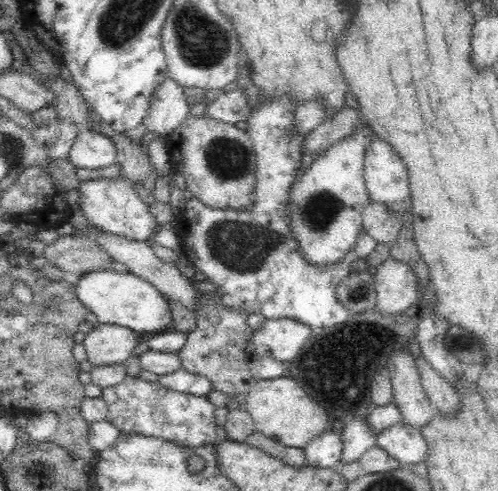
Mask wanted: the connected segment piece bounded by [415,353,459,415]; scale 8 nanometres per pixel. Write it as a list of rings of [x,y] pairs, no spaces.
[[[420,354],[415,360],[420,373],[420,382],[424,387],[433,408],[444,415],[457,413],[459,396],[452,384],[434,370],[426,357]]]

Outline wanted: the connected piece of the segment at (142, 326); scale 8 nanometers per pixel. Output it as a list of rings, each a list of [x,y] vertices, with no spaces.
[[[94,270],[74,279],[74,292],[80,303],[97,316],[98,323],[130,328],[142,332],[162,333],[172,322],[168,299],[147,280],[130,272]]]

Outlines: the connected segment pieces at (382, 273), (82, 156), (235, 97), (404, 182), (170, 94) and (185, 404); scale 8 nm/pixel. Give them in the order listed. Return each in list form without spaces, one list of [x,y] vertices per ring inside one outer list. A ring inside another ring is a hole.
[[[388,257],[376,267],[376,310],[382,315],[403,317],[407,308],[420,303],[417,283],[408,263]]]
[[[88,129],[79,131],[66,159],[76,168],[96,170],[115,164],[116,156],[114,141],[109,136]]]
[[[237,87],[233,91],[224,91],[220,98],[216,98],[207,106],[204,115],[227,123],[236,123],[246,120],[250,112],[251,108],[244,90]]]
[[[376,134],[364,151],[363,177],[370,200],[386,204],[396,214],[411,210],[406,165],[392,145]]]
[[[170,76],[157,83],[153,94],[154,100],[150,102],[143,123],[146,125],[146,130],[166,138],[190,115],[190,105],[186,102],[184,87]]]
[[[130,375],[120,384],[106,387],[101,397],[108,407],[105,419],[121,430],[122,434],[152,436],[190,448],[217,444],[215,406],[208,397],[167,389],[159,382],[148,382]]]

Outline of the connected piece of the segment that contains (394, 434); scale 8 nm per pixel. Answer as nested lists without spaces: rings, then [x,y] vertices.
[[[396,423],[376,435],[377,446],[399,462],[400,468],[425,463],[428,444],[421,430],[406,423]]]

